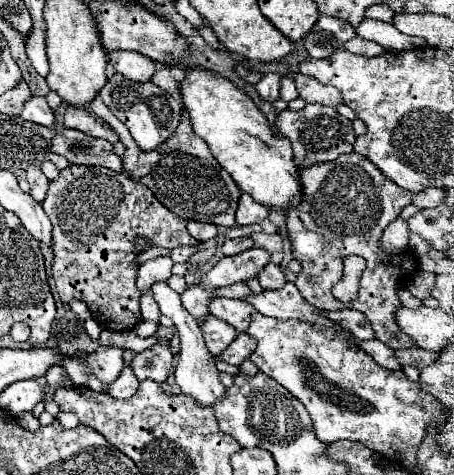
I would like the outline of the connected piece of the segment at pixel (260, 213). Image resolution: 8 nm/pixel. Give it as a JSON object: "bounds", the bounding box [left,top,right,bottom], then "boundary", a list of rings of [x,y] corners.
{"bounds":[237,194,269,226],"boundary":[[[241,194],[239,208],[237,208],[237,224],[239,226],[251,226],[257,222],[263,222],[267,218],[269,210],[261,204],[257,204],[249,194]]]}

